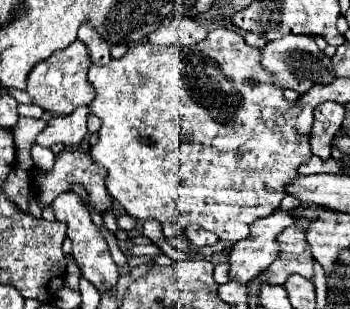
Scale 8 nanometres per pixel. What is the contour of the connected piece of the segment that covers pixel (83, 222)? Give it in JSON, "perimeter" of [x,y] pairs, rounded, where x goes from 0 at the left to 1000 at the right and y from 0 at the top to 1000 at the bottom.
{"perimeter":[[[186,618],[151,650],[146,670],[151,670],[157,709],[191,722],[191,767],[209,780],[209,812],[203,819],[209,819],[237,896],[249,896],[283,942],[323,935],[334,903],[340,903],[340,877],[334,877],[334,858],[329,858],[317,819],[311,819],[306,780],[289,761],[283,735],[260,715],[260,696],[254,696],[249,670],[237,663],[237,644],[220,625],[209,625],[209,618]]]}

